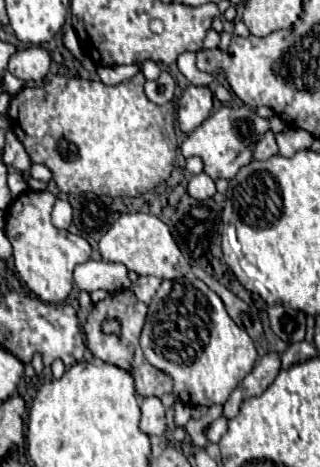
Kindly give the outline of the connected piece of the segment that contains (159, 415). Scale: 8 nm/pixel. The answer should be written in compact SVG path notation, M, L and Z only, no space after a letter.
M145 397L141 403L141 431L147 435L163 435L167 427L165 407L157 397Z

